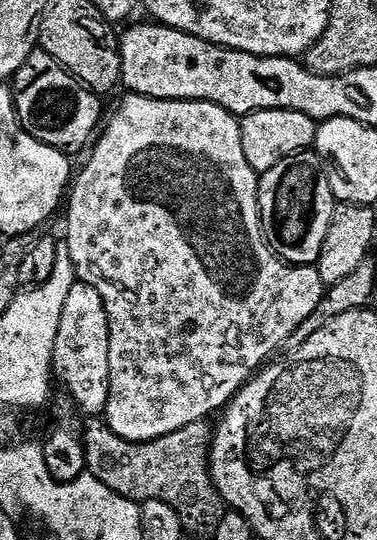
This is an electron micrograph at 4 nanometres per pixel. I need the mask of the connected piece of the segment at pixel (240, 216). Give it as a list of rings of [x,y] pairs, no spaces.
[[[137,93],[125,95],[121,106],[114,111],[109,126],[107,121],[100,130],[85,170],[78,177],[76,174],[67,193],[69,254],[77,266],[78,278],[84,284],[97,288],[109,313],[111,371],[109,402],[104,416],[110,431],[125,440],[142,442],[159,439],[160,436],[170,435],[188,424],[212,418],[211,415],[216,409],[216,413],[224,410],[233,398],[242,392],[246,382],[274,356],[272,353],[281,344],[285,345],[303,321],[319,307],[327,292],[327,286],[323,283],[316,265],[286,265],[269,248],[265,230],[261,227],[261,209],[257,205],[257,187],[265,189],[265,180],[253,170],[251,163],[247,163],[247,155],[243,155],[240,144],[225,146],[219,138],[206,132],[207,129],[216,127],[216,115],[223,114],[224,109],[218,105],[196,105],[193,101],[160,101],[154,97],[141,97]]]

